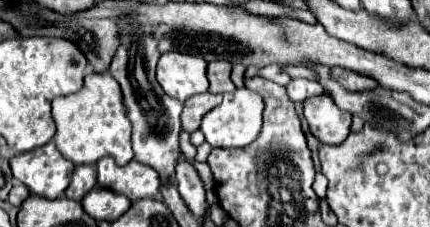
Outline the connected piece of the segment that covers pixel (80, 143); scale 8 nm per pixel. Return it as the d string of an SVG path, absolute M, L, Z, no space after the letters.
M89 73L81 91L53 99L51 113L57 125L53 143L75 165L97 163L105 155L111 155L117 165L127 165L133 159L131 121L123 103L121 85L111 73Z

